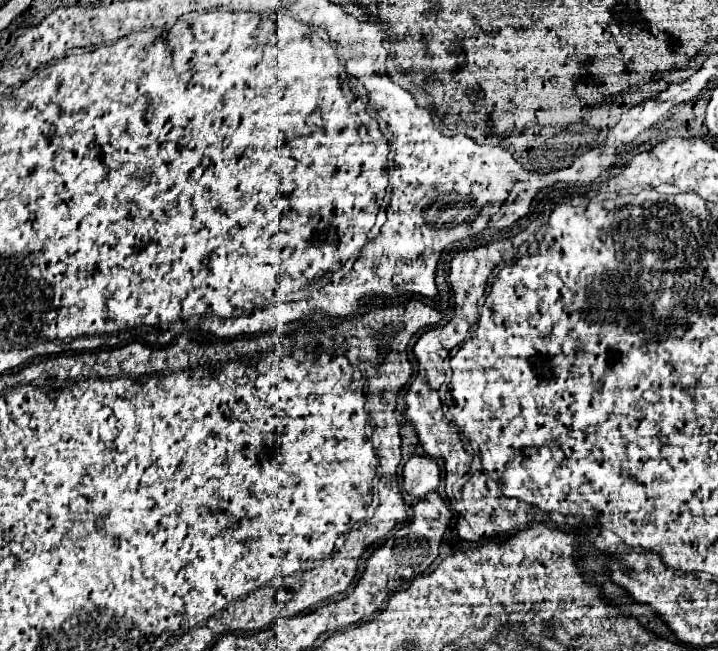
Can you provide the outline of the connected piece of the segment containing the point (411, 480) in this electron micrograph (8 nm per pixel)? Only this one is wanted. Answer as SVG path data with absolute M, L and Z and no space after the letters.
M413 455L403 467L403 487L415 497L425 497L435 491L441 479L441 469L435 459Z

